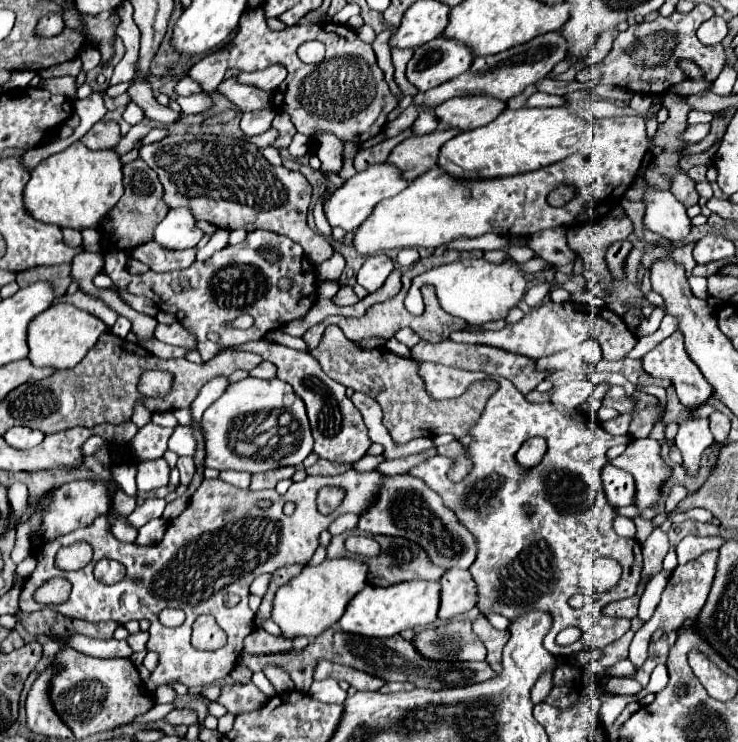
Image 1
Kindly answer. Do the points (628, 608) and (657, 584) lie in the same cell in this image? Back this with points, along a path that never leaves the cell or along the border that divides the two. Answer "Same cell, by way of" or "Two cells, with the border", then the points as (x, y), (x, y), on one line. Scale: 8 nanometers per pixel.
Two cells, with the border (637, 616), (641, 596)

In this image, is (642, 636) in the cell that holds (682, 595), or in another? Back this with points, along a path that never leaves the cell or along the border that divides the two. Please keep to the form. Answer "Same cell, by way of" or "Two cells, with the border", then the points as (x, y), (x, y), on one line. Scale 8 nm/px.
Same cell, by way of (662, 615)

